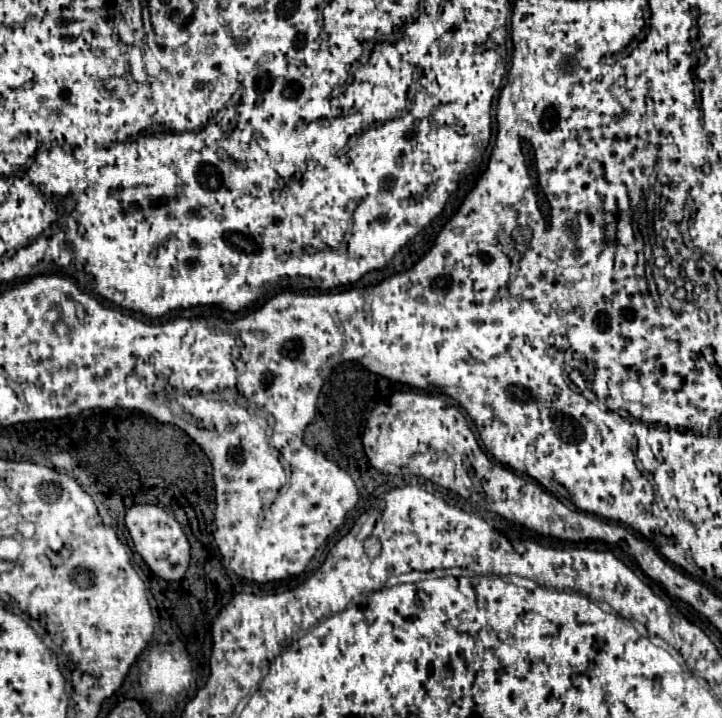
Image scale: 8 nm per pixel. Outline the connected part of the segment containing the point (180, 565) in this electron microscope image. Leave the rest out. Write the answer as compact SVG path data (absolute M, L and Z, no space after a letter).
M134 504L126 508L124 524L132 536L136 552L142 556L142 560L148 564L148 568L164 578L164 580L180 580L186 574L188 562L190 562L190 544L176 522L174 516L170 516L166 510L154 504Z

